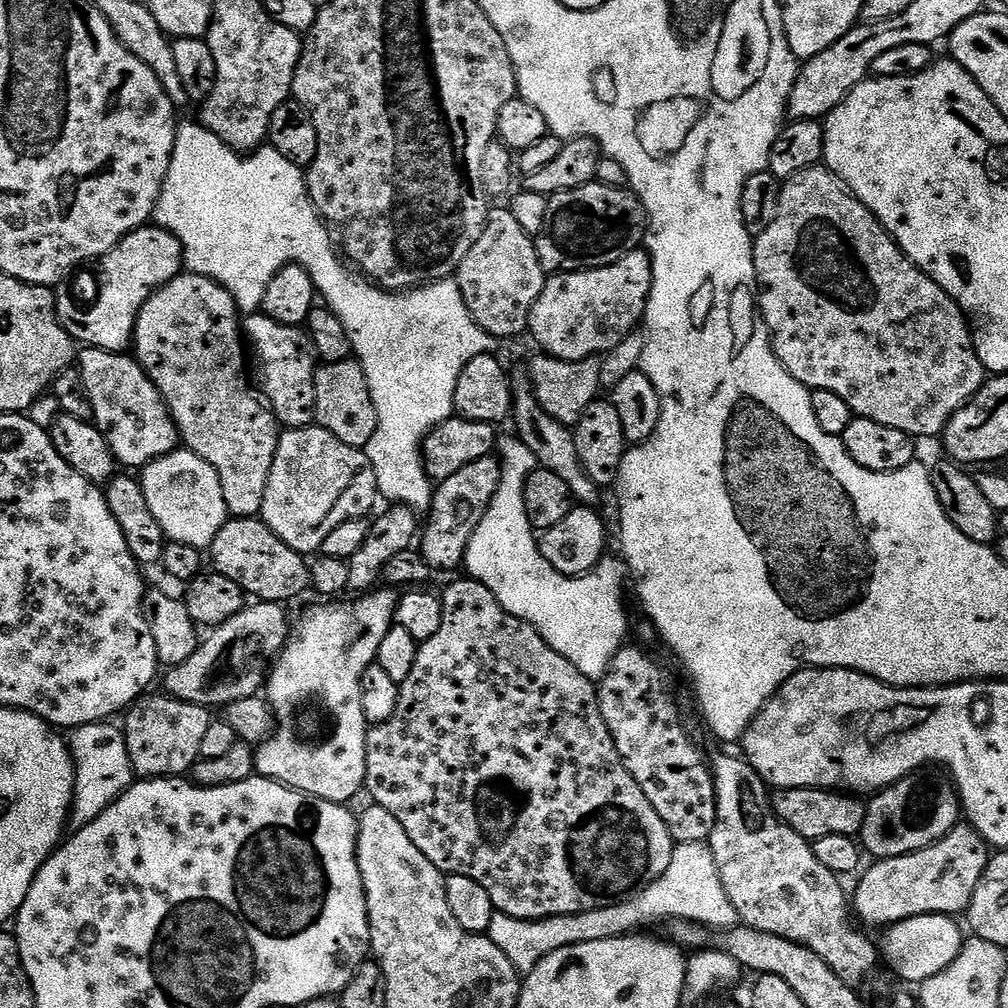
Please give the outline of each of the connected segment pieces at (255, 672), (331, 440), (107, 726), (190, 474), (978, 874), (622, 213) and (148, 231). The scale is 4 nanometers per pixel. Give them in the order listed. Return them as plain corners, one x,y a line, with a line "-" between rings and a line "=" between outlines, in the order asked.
256,602
245,606
234,618
225,624
211,629
209,638
201,639
198,650
186,658
177,668
167,669
163,673
163,691
182,702
213,706
227,706
257,695
265,687
266,673
271,658
279,657
289,639
288,616
281,605
=
319,426
281,431
278,450
274,454
274,466
270,466
270,478
266,482
260,516
264,524
270,526
270,530
282,538
282,542
286,542
286,546
301,554
319,553
322,542
326,542
327,536
337,526
342,526
342,522
367,517
367,512
375,506
376,500
376,475
365,449
346,446
346,442
334,438
330,430
=
115,723
87,724
70,736
72,760
76,763
76,792
72,796
70,824
73,829
85,828
102,810
110,807
134,783
128,743
=
177,450
150,462
138,476
142,490
146,494
146,503
158,518
158,526
162,526
165,537
174,542
186,542
186,546
194,546
201,550
211,549
214,538
218,538
218,532
230,519
226,498
222,498
222,482
218,478
218,470
210,466
198,454
187,450
=
961,822
949,830
938,842
905,856
889,860
876,860
873,868
863,869
864,877
856,884
854,912
868,924
889,926
918,915
946,915
955,917
956,912
967,913
970,898
982,878
990,859
990,845
967,823
=
593,182
549,196
546,226
542,226
534,239
545,273
584,272
588,268
601,268
624,260
626,254
637,251
645,243
647,230
648,213
644,211
640,197
635,192
628,188
615,188
=
145,226
126,233
118,242
116,248
111,248
105,256
98,261
96,276
100,279
100,293
96,301
89,308
83,308
76,304
72,292
68,286
61,287
56,292
56,313
60,319
60,325
70,333
77,345
90,348
101,348
107,352
123,353
124,348
133,343
136,330
136,315
142,310
142,306
156,293
159,288
166,286
175,276
181,275
184,263
184,248
178,242
178,238
172,232
159,226

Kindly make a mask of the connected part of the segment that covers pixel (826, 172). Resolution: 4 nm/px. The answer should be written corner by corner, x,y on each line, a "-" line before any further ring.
828,167
807,168
783,181
778,198
778,214
774,222
770,222
770,226
766,226
766,230
755,237
752,257
758,289
758,315
768,329
778,362
782,362
785,370
808,389
830,390
830,394
838,394
838,398
850,406
853,417
861,416
870,422
882,422
882,426
894,426
894,430
902,430
914,438
939,437
950,417
962,406
969,404
984,384
986,369
972,344
972,329
962,309
949,298
946,290
938,286
938,282
934,282
921,268
908,261
906,254
893,242
891,234
881,226
878,218
874,218
871,210
857,196
852,195

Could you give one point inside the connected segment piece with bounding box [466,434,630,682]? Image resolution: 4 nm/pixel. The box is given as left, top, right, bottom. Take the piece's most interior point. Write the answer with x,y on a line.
583,618

